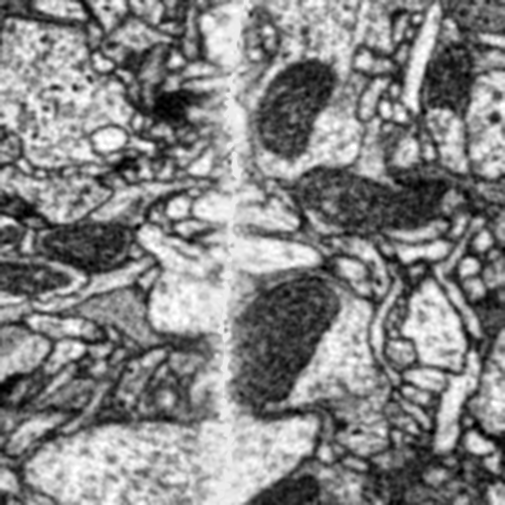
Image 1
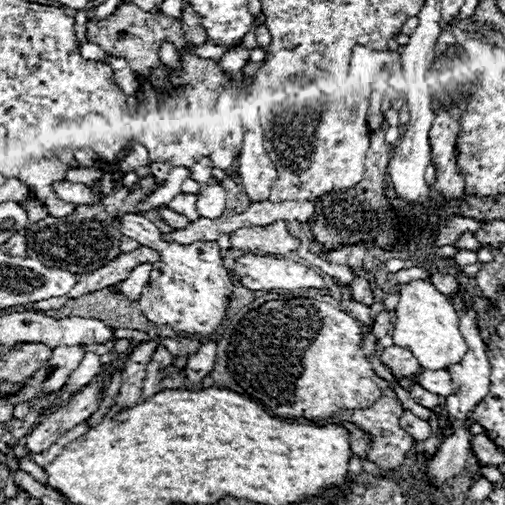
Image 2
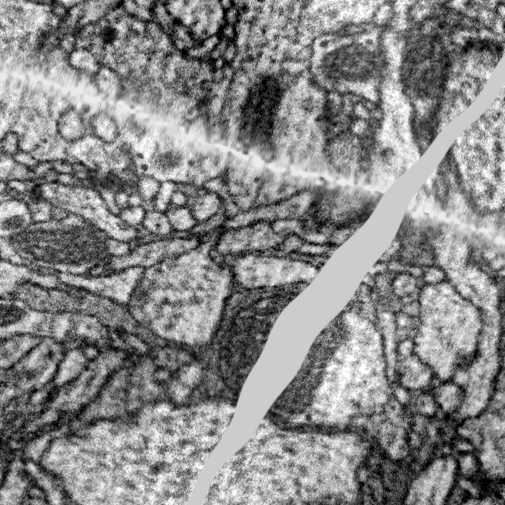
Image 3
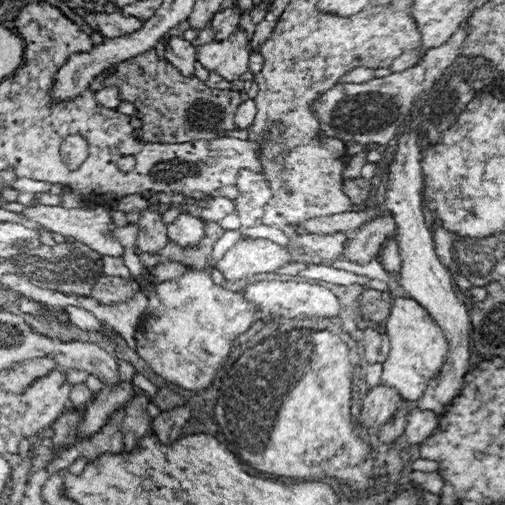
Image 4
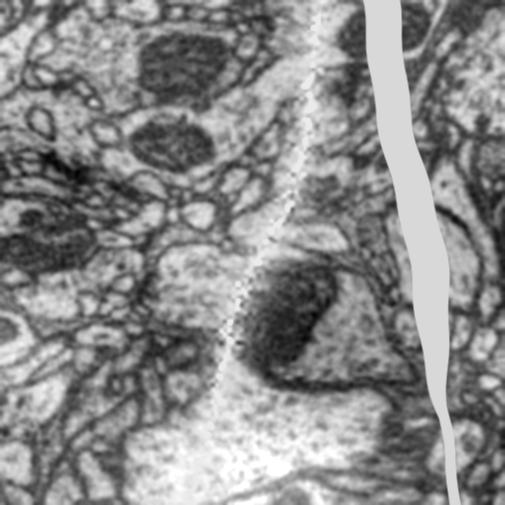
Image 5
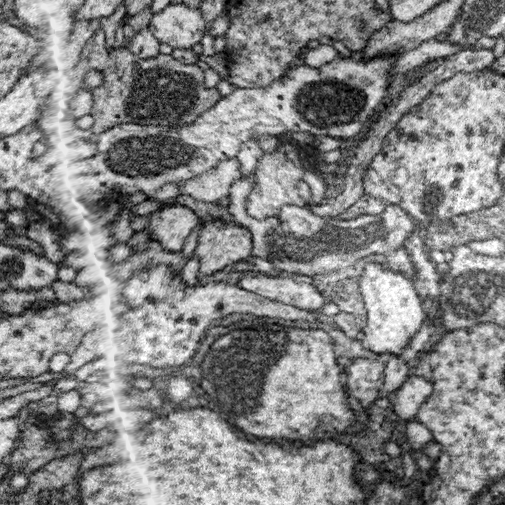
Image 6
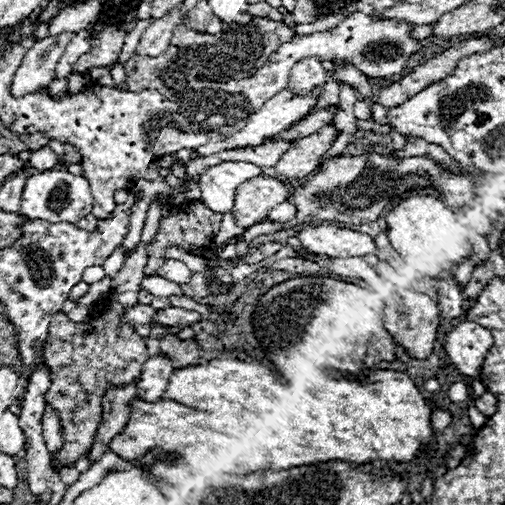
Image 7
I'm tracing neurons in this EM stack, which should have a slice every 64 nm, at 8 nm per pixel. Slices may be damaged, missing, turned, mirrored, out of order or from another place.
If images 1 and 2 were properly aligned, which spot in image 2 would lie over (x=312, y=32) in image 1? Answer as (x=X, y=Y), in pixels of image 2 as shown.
(x=307, y=34)

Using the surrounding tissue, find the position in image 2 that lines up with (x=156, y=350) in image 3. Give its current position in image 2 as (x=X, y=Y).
(x=167, y=345)

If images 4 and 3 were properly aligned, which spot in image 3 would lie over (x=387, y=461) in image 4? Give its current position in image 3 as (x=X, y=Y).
(x=423, y=429)

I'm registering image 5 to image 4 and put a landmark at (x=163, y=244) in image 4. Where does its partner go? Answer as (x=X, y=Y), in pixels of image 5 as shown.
(x=172, y=222)

